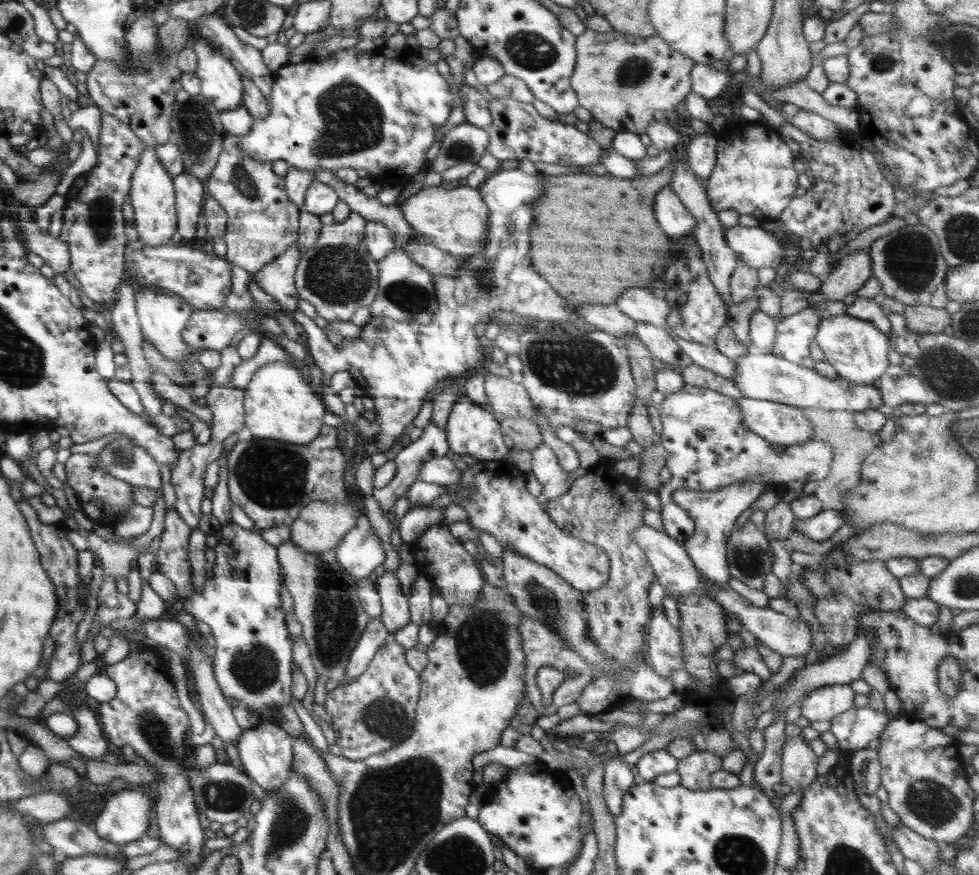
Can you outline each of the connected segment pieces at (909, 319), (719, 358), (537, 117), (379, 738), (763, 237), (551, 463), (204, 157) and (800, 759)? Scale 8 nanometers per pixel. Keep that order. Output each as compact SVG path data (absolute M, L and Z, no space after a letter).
M930 305L906 306L901 314L908 329L918 333L942 333L952 322L952 314L946 308Z
M674 337L674 340L682 353L686 354L692 363L707 368L728 380L732 380L732 377L734 377L734 373L736 373L734 361L715 350L713 346L705 346L700 342L691 342L679 337Z
M494 97L489 101L488 109L492 115L492 122L486 128L490 137L487 150L499 161L530 160L533 163L548 162L560 166L584 167L598 164L602 160L602 154L607 150L590 135L576 129L574 125L542 117L532 103L520 102L508 97Z
M391 636L380 645L372 662L363 674L350 684L330 687L324 702L324 709L332 720L336 733L336 745L342 749L342 756L352 761L363 760L370 756L388 751L410 737L415 724L415 709L421 692L419 672L410 668L406 662L404 646L391 640Z
M732 226L723 228L726 245L740 255L743 262L756 268L779 269L784 263L785 249L778 238L763 230L762 226Z
M542 442L531 453L531 474L538 479L542 486L541 500L544 502L554 501L564 495L575 480L570 478L568 471L562 469L554 450Z
M184 89L176 92L172 104L172 118L170 118L171 139L178 145L182 155L182 173L188 173L205 184L218 162L222 145L224 145L225 130L220 122L221 112L214 108L202 95L192 95Z
M803 737L787 739L781 757L781 782L791 790L804 791L817 777L818 756Z

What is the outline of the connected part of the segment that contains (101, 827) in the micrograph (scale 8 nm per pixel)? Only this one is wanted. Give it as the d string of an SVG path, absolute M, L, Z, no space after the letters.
M128 785L120 791L110 792L104 799L105 806L92 824L98 837L120 845L138 840L150 829L150 810L155 803L143 787Z

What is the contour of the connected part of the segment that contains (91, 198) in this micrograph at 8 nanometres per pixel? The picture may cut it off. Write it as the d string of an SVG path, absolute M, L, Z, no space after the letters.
M101 111L101 128L99 134L99 147L96 149L97 163L89 171L84 172L73 180L71 187L65 195L64 226L59 240L64 242L70 252L71 271L80 285L84 294L95 303L103 306L114 305L116 290L120 287L122 272L124 272L124 246L126 246L126 234L124 234L124 214L122 204L126 202L128 190L132 190L133 174L141 164L142 152L147 145L137 137L136 132L121 119L114 115Z

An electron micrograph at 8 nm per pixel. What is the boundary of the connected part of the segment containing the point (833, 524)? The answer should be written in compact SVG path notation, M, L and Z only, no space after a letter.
M822 510L816 516L804 519L796 519L794 531L806 534L810 540L822 542L829 539L843 524L846 516L839 510Z

